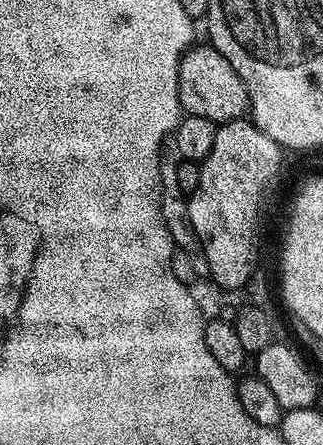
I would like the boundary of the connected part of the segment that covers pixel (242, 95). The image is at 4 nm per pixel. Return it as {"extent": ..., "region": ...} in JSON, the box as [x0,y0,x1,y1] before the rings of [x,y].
{"extent":[180,44,250,123],"region":[[[203,44],[189,48],[180,60],[181,106],[191,116],[217,123],[241,120],[250,109],[246,83],[242,83],[238,71],[226,63],[217,49],[213,49],[211,44]]]}

